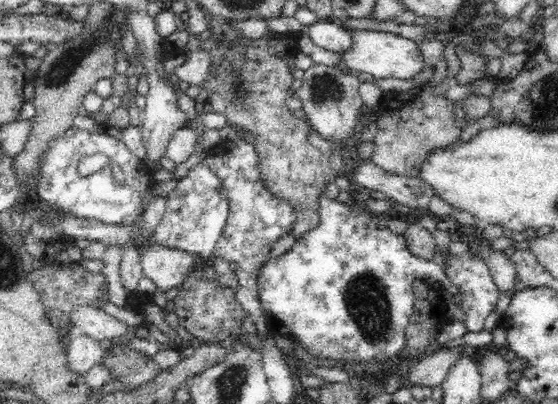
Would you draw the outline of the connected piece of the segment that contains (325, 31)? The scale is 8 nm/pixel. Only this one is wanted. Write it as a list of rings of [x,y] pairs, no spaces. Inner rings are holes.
[[[317,22],[307,27],[313,43],[327,51],[346,52],[351,45],[352,31],[333,22]]]

